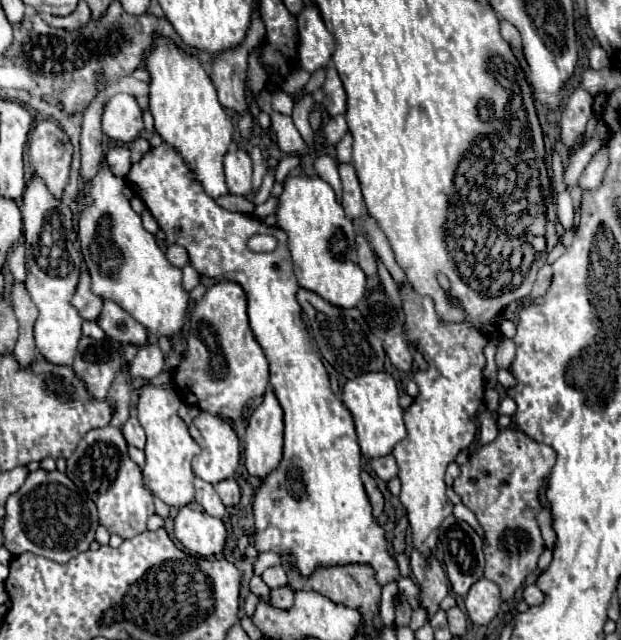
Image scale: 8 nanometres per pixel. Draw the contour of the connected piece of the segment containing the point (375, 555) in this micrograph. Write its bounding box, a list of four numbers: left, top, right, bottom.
[127,143,397,585]

